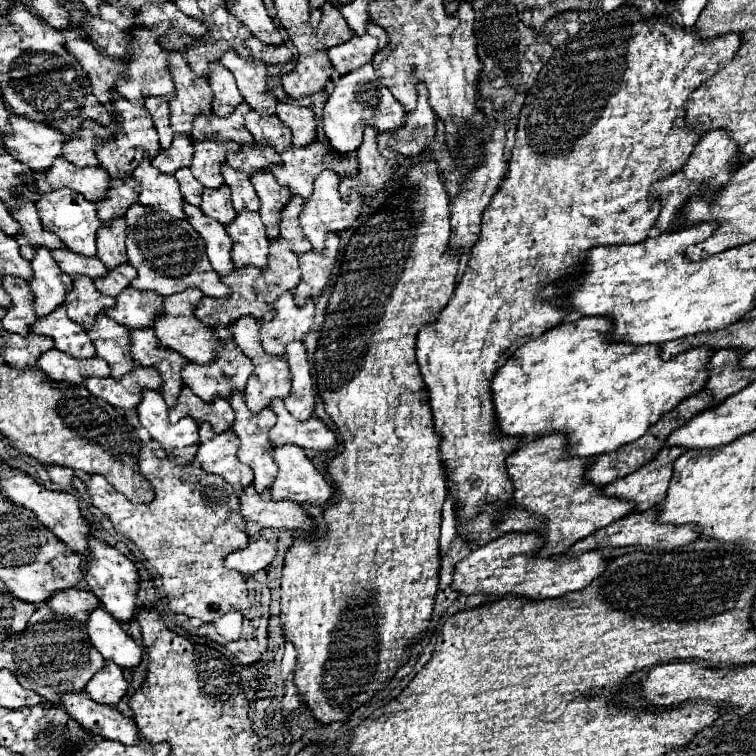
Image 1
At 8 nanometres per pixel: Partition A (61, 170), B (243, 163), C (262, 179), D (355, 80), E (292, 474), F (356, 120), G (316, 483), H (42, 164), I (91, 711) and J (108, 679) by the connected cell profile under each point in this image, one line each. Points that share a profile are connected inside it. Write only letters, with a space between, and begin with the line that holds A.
A
B
C
D F
E G
H
I
J

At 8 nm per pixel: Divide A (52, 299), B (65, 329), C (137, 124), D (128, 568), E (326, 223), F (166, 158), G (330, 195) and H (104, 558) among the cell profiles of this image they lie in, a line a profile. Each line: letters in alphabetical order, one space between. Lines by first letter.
A
B
C
D H
E G
F

